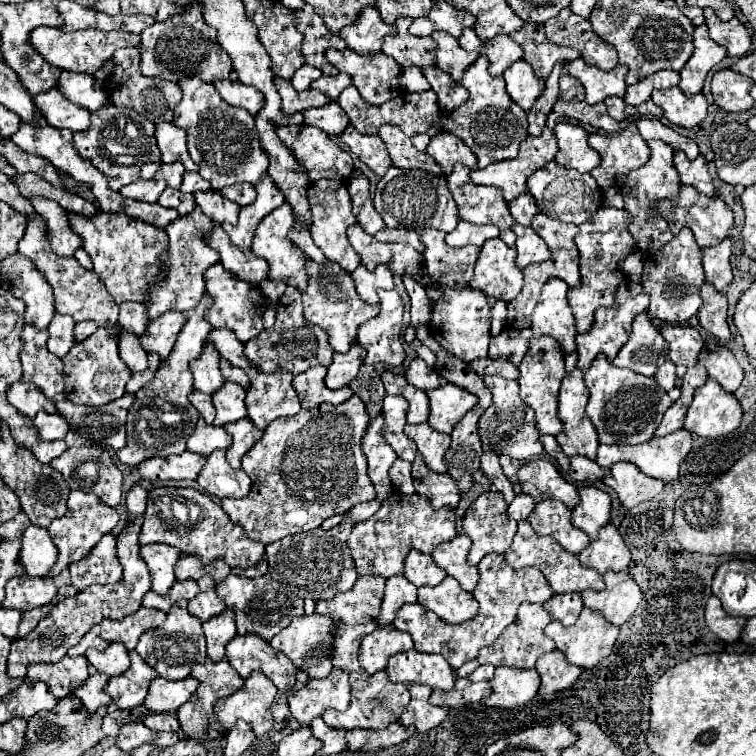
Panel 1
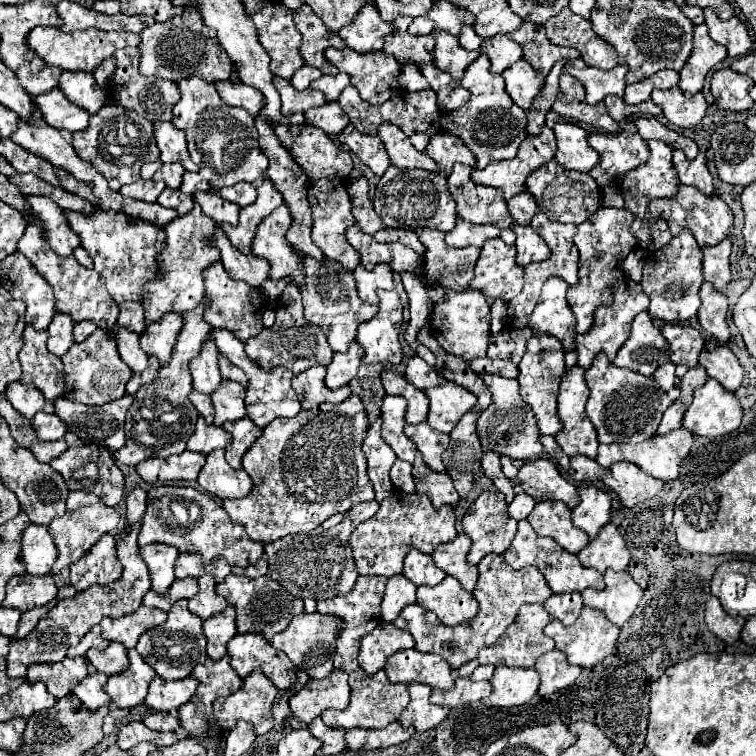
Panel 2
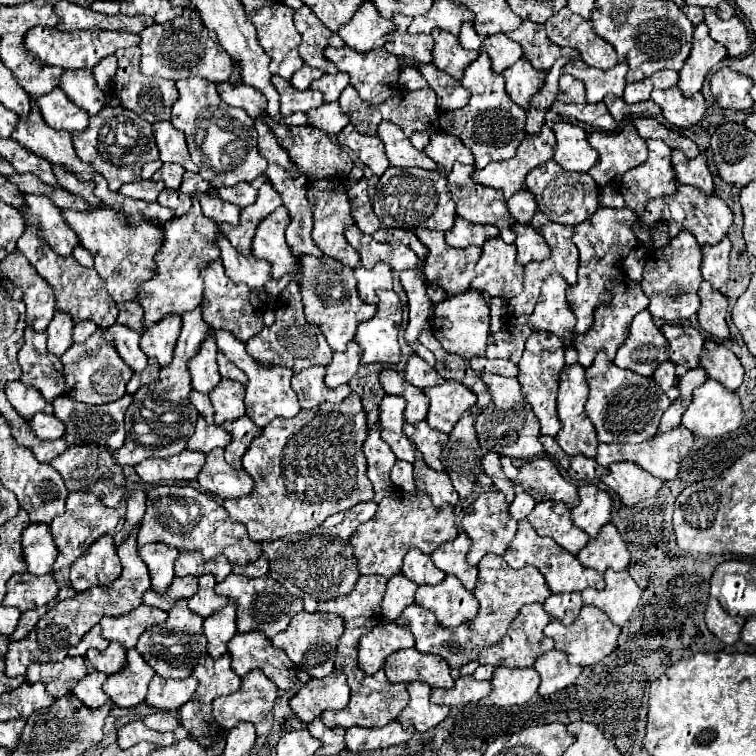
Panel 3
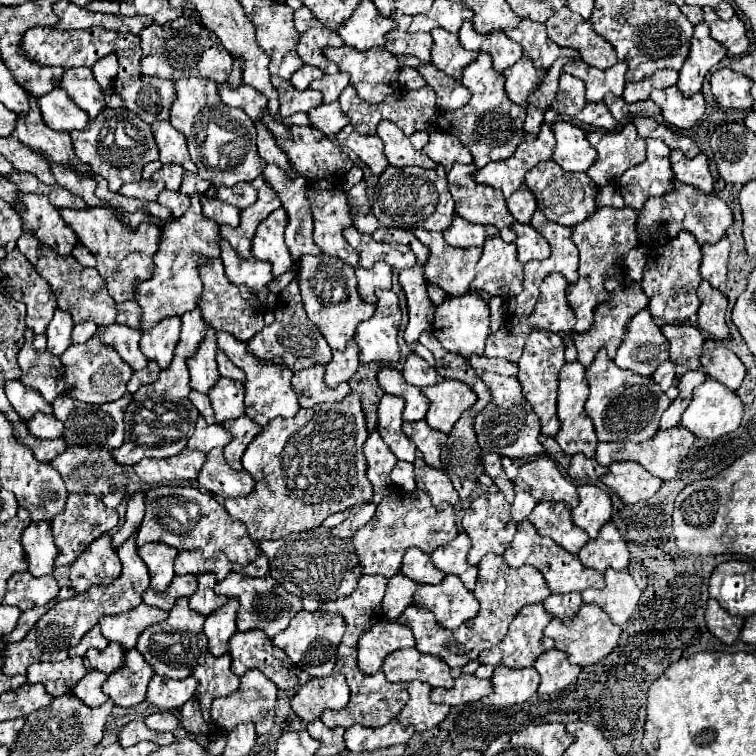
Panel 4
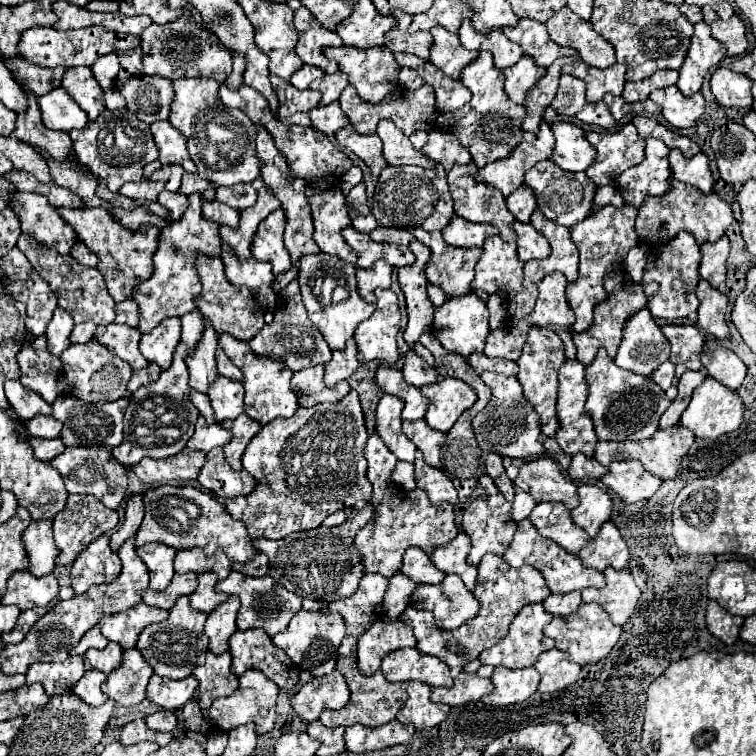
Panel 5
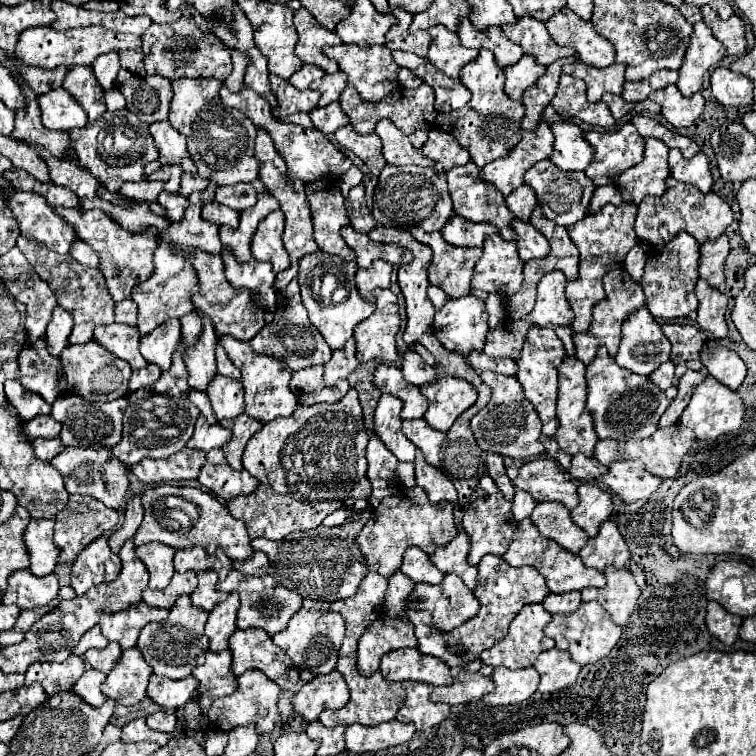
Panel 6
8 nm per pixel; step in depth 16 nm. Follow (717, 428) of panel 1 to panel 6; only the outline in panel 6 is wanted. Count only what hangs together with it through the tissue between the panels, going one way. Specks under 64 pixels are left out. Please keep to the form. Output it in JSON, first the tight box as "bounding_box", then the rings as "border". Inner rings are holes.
{"bounding_box":[680,376,746,440],"border":[[[706,376],[706,380],[702,380],[700,386],[694,388],[692,400],[686,406],[686,412],[680,416],[680,424],[694,430],[698,440],[716,440],[718,436],[740,428],[742,418],[744,418],[744,410],[746,410],[746,404],[738,392],[720,384],[714,376]]]}

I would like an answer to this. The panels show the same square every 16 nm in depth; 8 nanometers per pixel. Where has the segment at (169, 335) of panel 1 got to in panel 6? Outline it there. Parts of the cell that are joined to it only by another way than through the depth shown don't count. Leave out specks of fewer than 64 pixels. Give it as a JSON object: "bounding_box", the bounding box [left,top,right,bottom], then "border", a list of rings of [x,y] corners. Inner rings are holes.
{"bounding_box":[140,320,180,372],"border":[[[168,320],[140,340],[140,352],[148,364],[156,364],[162,372],[166,372],[180,340],[180,320]]]}

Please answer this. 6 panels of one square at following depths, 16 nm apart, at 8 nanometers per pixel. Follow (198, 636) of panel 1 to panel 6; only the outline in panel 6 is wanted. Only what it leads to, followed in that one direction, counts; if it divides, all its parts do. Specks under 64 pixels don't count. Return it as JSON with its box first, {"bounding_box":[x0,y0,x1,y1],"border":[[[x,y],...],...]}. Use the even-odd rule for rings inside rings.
{"bounding_box":[138,596,210,680],"border":[[[180,596],[176,604],[170,608],[166,620],[152,622],[142,628],[138,638],[138,648],[156,676],[180,680],[190,676],[192,670],[204,662],[204,654],[208,652],[208,644],[210,644],[208,636],[204,634],[206,620],[208,620],[208,612],[200,612],[200,608],[192,608],[190,596]]]}

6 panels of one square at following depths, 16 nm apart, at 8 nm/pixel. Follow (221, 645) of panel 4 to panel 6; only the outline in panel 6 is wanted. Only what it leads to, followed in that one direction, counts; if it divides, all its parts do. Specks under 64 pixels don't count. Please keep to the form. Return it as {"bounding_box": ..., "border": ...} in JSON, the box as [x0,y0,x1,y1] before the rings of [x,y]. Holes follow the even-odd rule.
{"bounding_box":[206,592,238,652],"border":[[[232,592],[224,602],[218,604],[208,616],[206,622],[206,636],[210,638],[210,650],[212,652],[222,652],[228,648],[228,640],[236,630],[236,612],[238,612],[238,596]]]}

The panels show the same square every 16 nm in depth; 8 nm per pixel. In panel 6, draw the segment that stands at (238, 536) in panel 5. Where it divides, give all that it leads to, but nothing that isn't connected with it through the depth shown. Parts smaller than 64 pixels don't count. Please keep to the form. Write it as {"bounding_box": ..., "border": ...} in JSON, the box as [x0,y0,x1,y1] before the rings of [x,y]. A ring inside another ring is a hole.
{"bounding_box":[134,486,252,560],"border":[[[158,486],[146,490],[142,494],[144,520],[134,536],[134,544],[142,546],[148,542],[160,542],[170,548],[188,548],[200,544],[212,554],[218,546],[224,548],[230,560],[246,560],[252,556],[250,536],[246,532],[246,524],[242,520],[234,520],[228,508],[214,494],[198,490],[198,488],[174,488],[174,486]]]}

